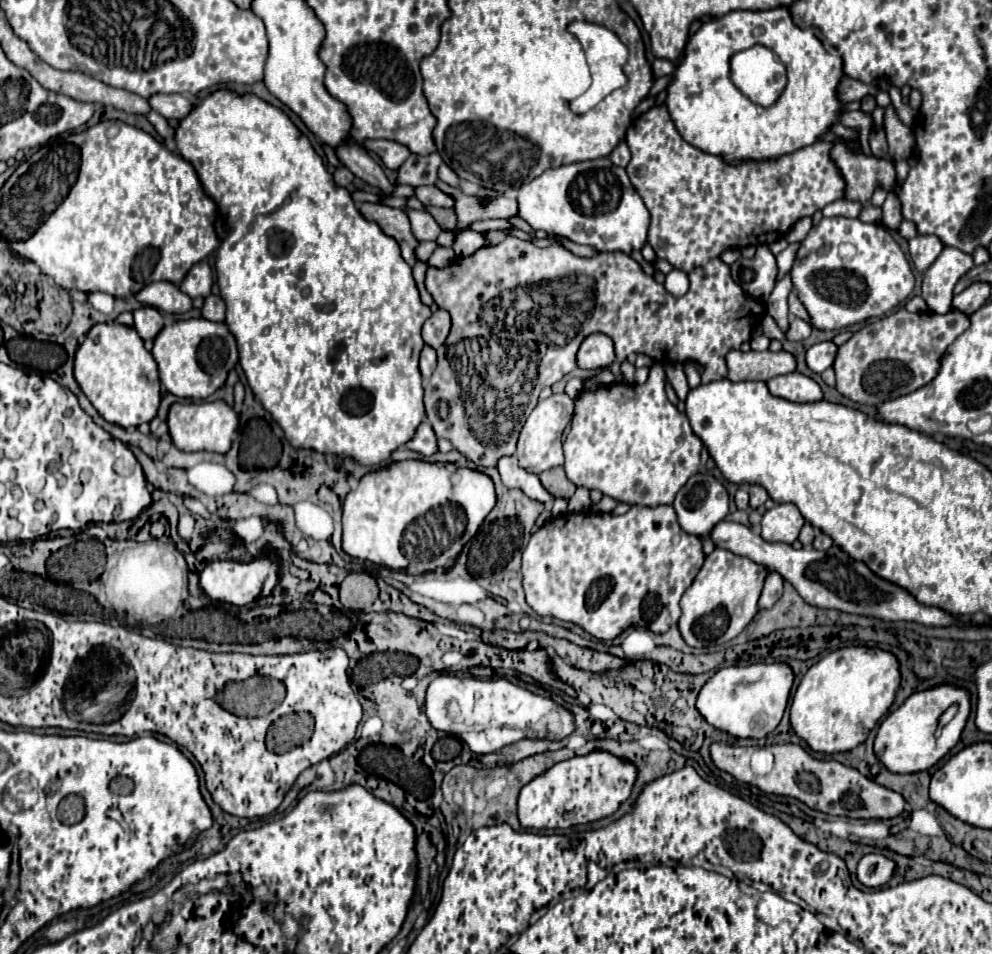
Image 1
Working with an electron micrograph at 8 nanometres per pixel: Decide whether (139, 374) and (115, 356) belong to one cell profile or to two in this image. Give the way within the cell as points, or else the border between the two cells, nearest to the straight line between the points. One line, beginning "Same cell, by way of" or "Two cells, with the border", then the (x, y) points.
Same cell, by way of (123, 374)

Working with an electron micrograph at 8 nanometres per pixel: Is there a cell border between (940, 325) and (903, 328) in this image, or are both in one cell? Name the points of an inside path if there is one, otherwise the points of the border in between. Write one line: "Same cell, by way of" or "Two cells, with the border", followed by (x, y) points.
Same cell, by way of (906, 327)

